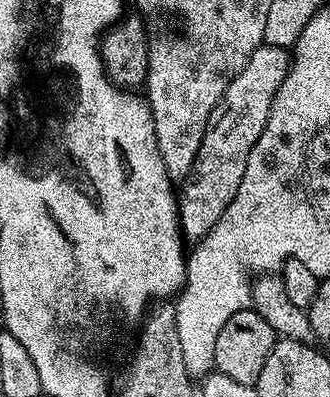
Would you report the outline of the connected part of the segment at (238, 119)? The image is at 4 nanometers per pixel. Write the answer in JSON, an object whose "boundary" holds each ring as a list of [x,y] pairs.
{"boundary":[[[259,45],[214,107],[202,135],[202,147],[198,147],[192,169],[178,189],[180,232],[189,242],[203,239],[230,207],[230,199],[234,199],[242,175],[246,175],[246,159],[250,159],[250,151],[266,127],[274,95],[282,87],[282,79],[286,79],[289,64],[288,49]]]}

